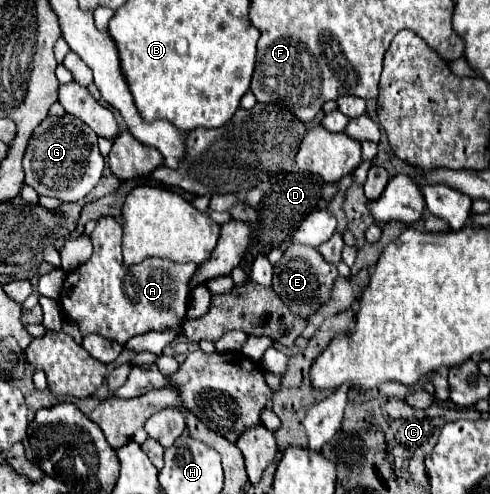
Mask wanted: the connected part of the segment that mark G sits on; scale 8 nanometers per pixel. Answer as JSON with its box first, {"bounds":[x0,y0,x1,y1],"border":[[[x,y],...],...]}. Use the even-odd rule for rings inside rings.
{"bounds":[24,115,106,201],"border":[[[72,115],[46,117],[30,137],[24,155],[24,171],[26,171],[24,181],[30,187],[34,187],[40,195],[48,197],[58,195],[58,199],[62,201],[78,201],[86,197],[100,181],[104,165],[106,161],[98,149],[98,135],[92,129],[88,129],[84,121]]]}

